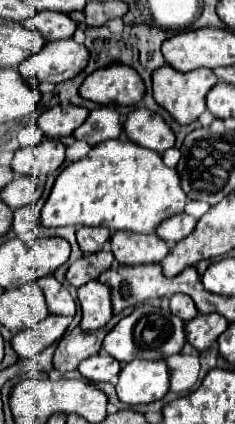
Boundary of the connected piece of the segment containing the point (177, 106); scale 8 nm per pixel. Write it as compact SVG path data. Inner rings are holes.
M164 65L152 73L154 81L154 99L164 107L180 125L194 123L206 111L206 93L218 83L216 75L210 69L194 69L190 73L180 73L170 65Z

